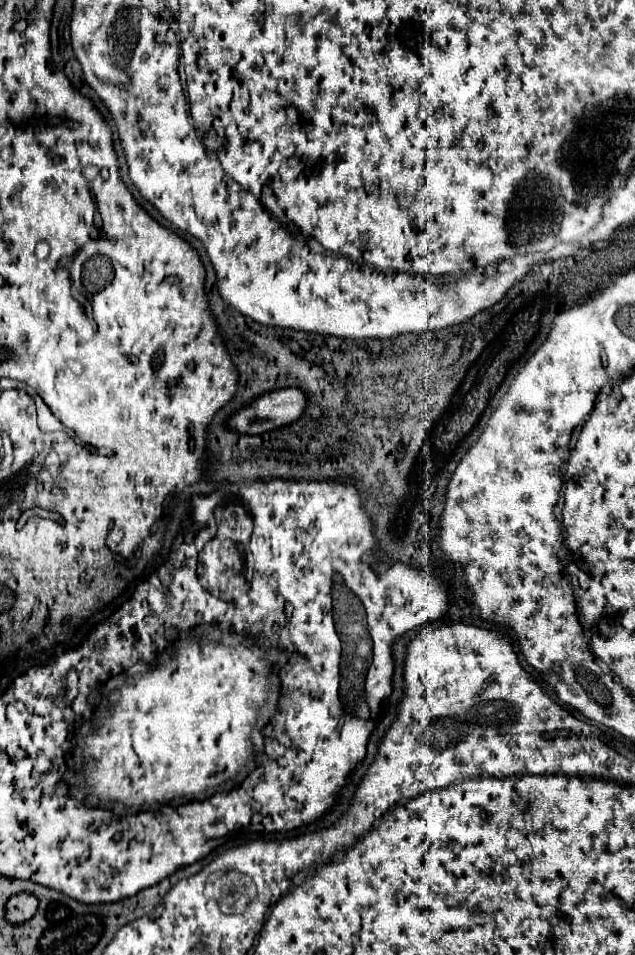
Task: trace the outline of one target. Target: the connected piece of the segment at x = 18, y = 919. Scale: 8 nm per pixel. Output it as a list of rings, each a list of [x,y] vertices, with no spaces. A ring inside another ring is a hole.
[[[18,893],[14,895],[8,905],[6,905],[6,919],[12,923],[22,923],[28,921],[38,909],[38,897],[30,893]]]

